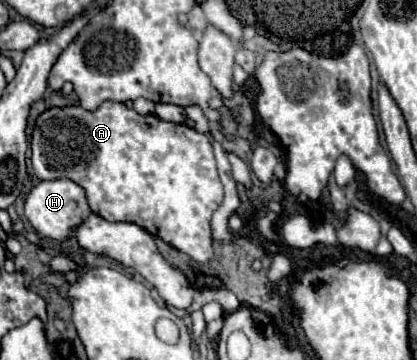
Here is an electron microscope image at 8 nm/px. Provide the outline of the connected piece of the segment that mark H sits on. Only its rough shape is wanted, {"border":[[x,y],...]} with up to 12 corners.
{"border":[[67,178],[39,182],[25,218],[39,234],[69,238],[91,208]]}

